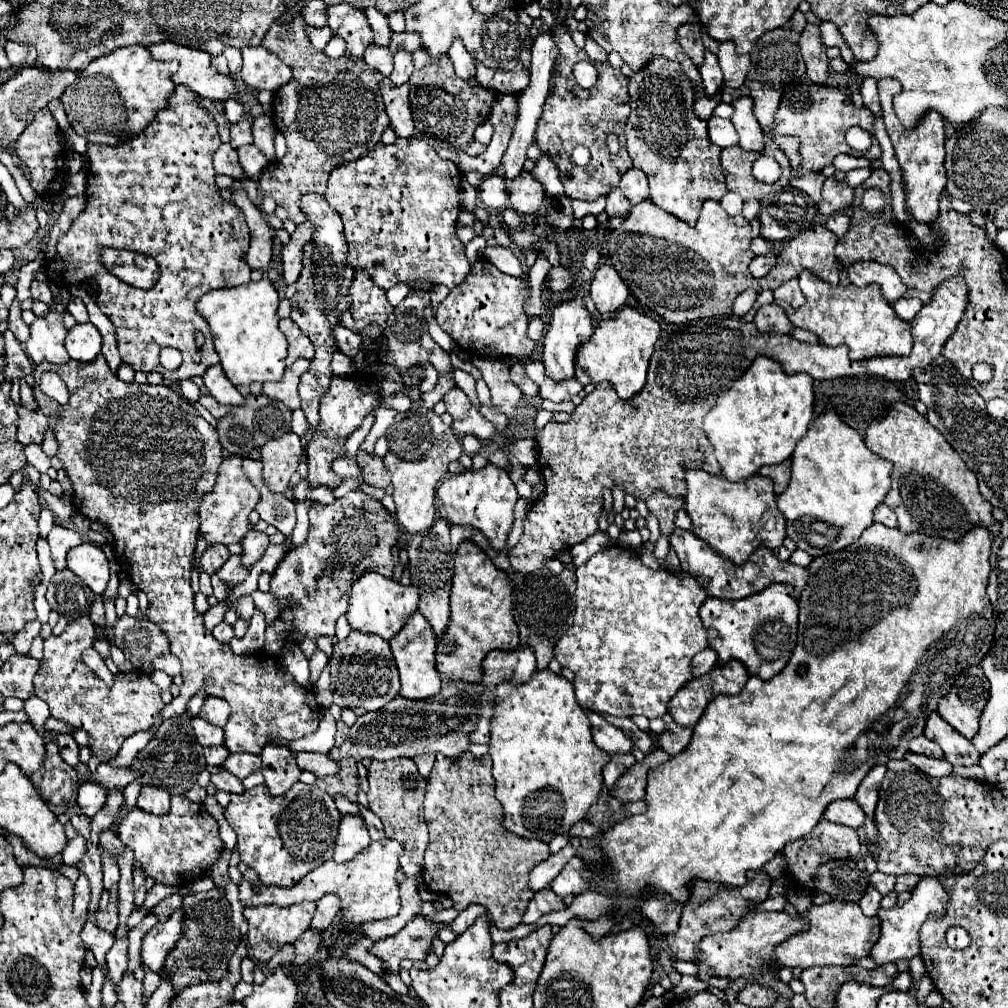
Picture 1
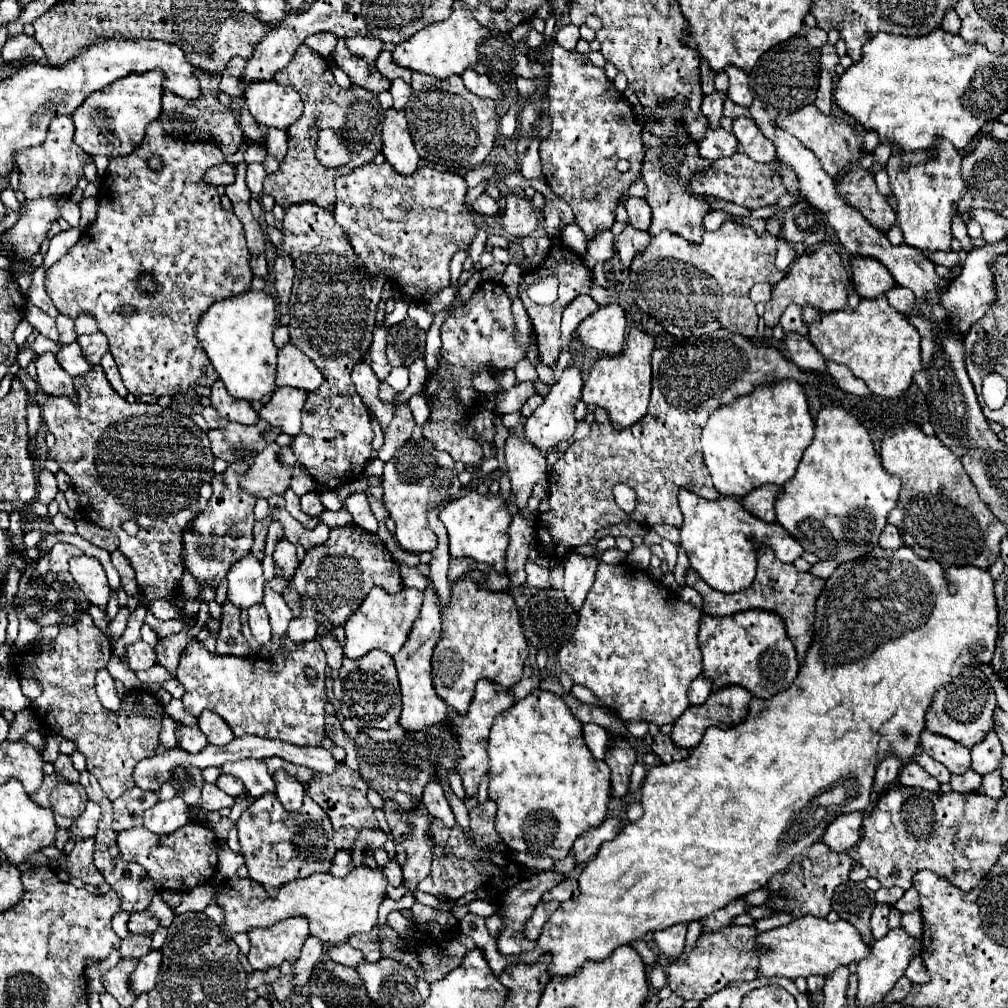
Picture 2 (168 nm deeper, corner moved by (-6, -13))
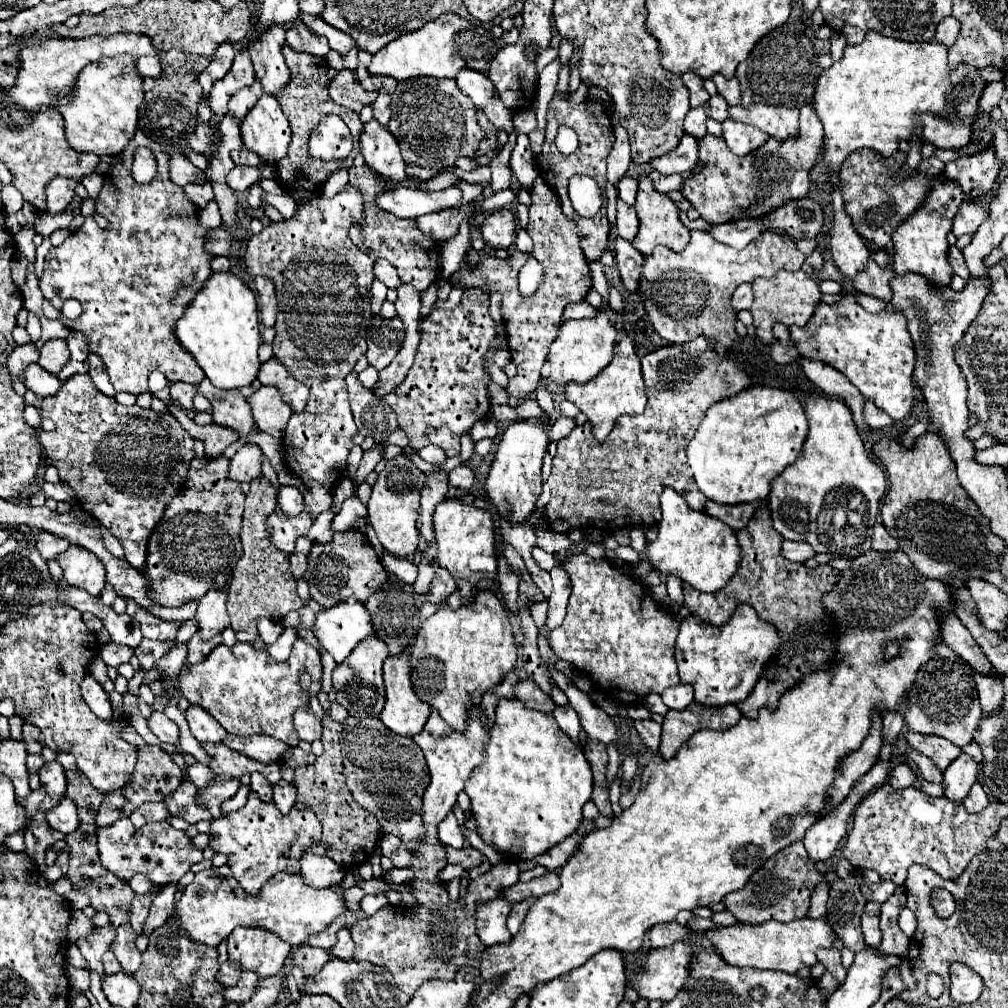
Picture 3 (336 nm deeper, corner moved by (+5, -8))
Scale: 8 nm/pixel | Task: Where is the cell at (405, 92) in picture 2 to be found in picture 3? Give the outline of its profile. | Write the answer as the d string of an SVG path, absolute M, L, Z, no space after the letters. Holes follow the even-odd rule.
M379 91L379 97L373 103L373 119L377 119L379 125L383 125L383 127L389 123L389 115L391 115L389 101L391 101L389 93L387 91Z

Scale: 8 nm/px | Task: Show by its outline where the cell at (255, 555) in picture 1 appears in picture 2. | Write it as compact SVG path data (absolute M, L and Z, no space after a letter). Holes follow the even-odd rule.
M254 554L242 556L234 568L228 572L228 600L232 600L238 608L250 608L262 602L262 588L264 588L264 574L262 564L256 560Z

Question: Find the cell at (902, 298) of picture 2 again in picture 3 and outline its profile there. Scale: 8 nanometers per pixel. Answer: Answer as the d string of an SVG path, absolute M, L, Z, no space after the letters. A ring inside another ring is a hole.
M885 247L885 251L889 251L887 267L879 267L879 263L875 263L873 255L871 255L869 261L867 261L867 267L853 279L853 287L857 291L873 295L877 299L891 301L891 285L889 285L889 281L895 275L893 275L893 269L891 269L891 249Z

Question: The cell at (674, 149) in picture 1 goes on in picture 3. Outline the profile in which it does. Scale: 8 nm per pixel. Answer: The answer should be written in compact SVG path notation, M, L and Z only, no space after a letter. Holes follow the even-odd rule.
M643 175L639 181L639 193L637 193L637 217L639 217L639 233L633 241L633 247L641 253L641 255L649 255L657 245L665 245L671 251L683 251L685 245L689 243L689 229L679 221L679 209L675 207L675 203L663 195L657 193L651 185L649 175Z

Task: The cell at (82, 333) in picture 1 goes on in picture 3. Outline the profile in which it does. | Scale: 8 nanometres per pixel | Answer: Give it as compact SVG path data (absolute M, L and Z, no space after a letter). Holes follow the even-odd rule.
M53 339L47 341L41 349L41 357L39 357L39 365L45 367L45 371L57 375L61 371L61 367L67 363L69 359L69 351L67 351L67 343L61 339Z

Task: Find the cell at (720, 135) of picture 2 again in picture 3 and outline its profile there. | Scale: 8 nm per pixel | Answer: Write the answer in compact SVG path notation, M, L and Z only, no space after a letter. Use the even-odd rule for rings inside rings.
M683 135L681 143L673 151L669 151L659 159L651 159L649 163L655 171L663 175L691 171L693 165L697 163L697 139L691 135Z

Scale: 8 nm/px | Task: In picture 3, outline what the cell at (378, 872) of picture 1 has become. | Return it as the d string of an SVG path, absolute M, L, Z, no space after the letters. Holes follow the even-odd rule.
M221 865L195 875L195 879L185 887L183 897L175 901L171 917L191 941L207 947L219 947L219 943L227 939L235 927L259 927L275 933L289 945L301 945L309 935L323 931L345 911L343 893L337 891L337 887L313 889L305 885L299 875L277 873L269 883L265 883L263 891L253 897L233 879L231 869Z

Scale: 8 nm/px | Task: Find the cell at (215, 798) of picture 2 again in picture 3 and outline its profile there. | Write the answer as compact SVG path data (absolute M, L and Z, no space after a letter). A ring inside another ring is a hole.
M183 781L171 795L167 795L167 799L163 799L167 803L167 811L171 811L171 815L185 819L187 823L197 823L197 821L209 821L211 815L207 809L203 809L197 801L197 787L189 781Z

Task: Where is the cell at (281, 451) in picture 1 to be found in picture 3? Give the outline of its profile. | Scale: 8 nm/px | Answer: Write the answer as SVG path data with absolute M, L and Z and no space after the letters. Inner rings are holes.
M245 443L229 463L229 479L239 483L249 483L261 475L261 449L257 445Z

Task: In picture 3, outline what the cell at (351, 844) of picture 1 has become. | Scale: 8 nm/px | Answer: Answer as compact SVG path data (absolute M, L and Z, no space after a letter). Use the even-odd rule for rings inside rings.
M303 853L299 865L301 865L299 875L303 875L303 881L309 887L327 889L327 887L339 885L343 881L341 867L327 857L319 857L319 855L313 855L313 853Z

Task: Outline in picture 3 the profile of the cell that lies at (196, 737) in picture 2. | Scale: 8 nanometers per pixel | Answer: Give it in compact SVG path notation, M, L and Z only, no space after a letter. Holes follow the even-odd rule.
M153 711L151 717L147 719L147 725L151 733L163 743L175 743L179 739L179 727L161 711Z

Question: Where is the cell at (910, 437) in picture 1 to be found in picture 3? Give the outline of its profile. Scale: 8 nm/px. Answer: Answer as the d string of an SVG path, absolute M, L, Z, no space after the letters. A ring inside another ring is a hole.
M921 435L911 449L903 447L897 439L883 439L873 445L873 453L889 473L889 489L881 505L883 525L923 577L963 587L967 579L983 579L987 569L999 569L999 555L1003 555L1005 543L987 527L987 519L979 515L979 507L975 507L971 497L959 487L959 479L955 479L955 463L951 463L951 455L947 455L947 447L943 447L939 435Z

